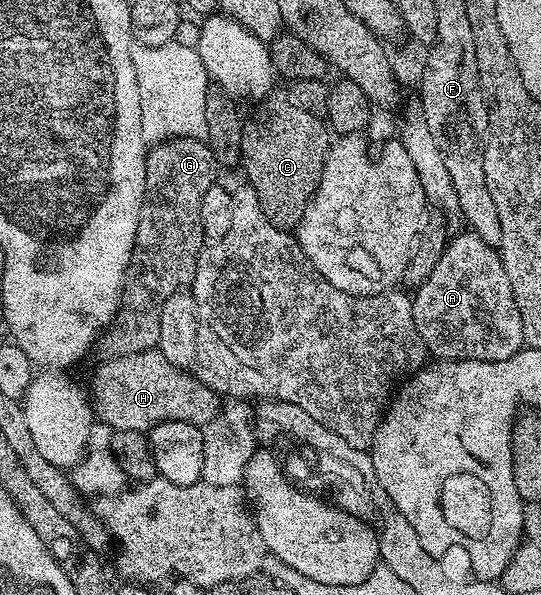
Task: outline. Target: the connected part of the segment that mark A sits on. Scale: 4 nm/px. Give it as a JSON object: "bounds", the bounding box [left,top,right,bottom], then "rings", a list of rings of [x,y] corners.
{"bounds":[411,230,524,362],"rings":[[[463,230],[460,236],[452,235],[447,241],[447,248],[441,254],[440,261],[433,268],[432,274],[425,279],[423,285],[414,289],[411,301],[413,310],[413,322],[417,326],[417,334],[421,334],[423,345],[435,360],[480,360],[481,362],[501,362],[511,356],[516,356],[520,348],[524,347],[523,327],[521,326],[521,314],[517,310],[517,302],[513,298],[513,290],[509,286],[509,274],[505,274],[505,266],[499,257],[496,245],[485,243],[477,233]]]}

